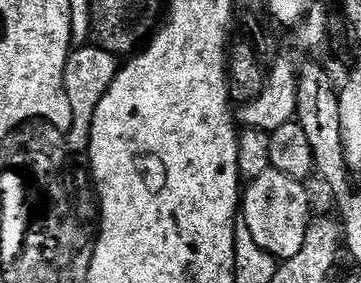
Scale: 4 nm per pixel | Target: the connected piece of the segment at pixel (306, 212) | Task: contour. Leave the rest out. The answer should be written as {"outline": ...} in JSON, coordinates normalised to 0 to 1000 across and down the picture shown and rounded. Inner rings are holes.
{"outline":[[[745,594],[734,618],[712,618],[712,633],[670,671],[668,777],[690,802],[712,866],[776,926],[809,915],[842,869],[848,809],[867,767],[850,661],[842,643]]]}

